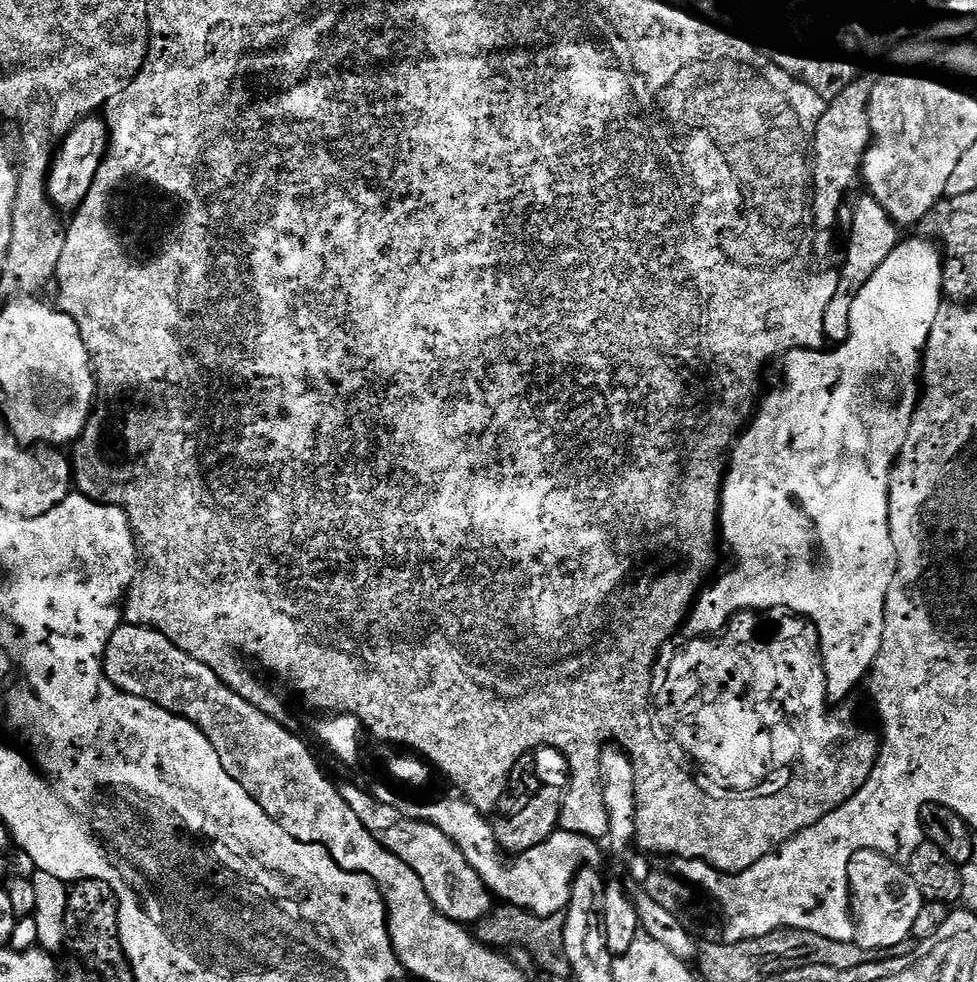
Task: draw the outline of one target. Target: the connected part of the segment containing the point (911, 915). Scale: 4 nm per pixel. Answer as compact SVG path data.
M858 850L858 854L850 858L848 890L852 894L852 915L856 922L854 943L871 952L893 948L909 939L926 903L907 867L874 850Z

